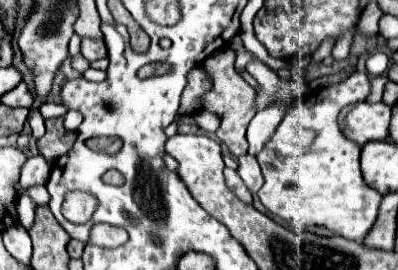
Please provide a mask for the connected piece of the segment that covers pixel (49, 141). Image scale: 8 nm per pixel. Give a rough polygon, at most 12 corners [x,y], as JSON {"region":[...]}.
{"region":[[62,117],[46,121],[38,151],[50,163],[72,149],[76,133],[66,131]]}

